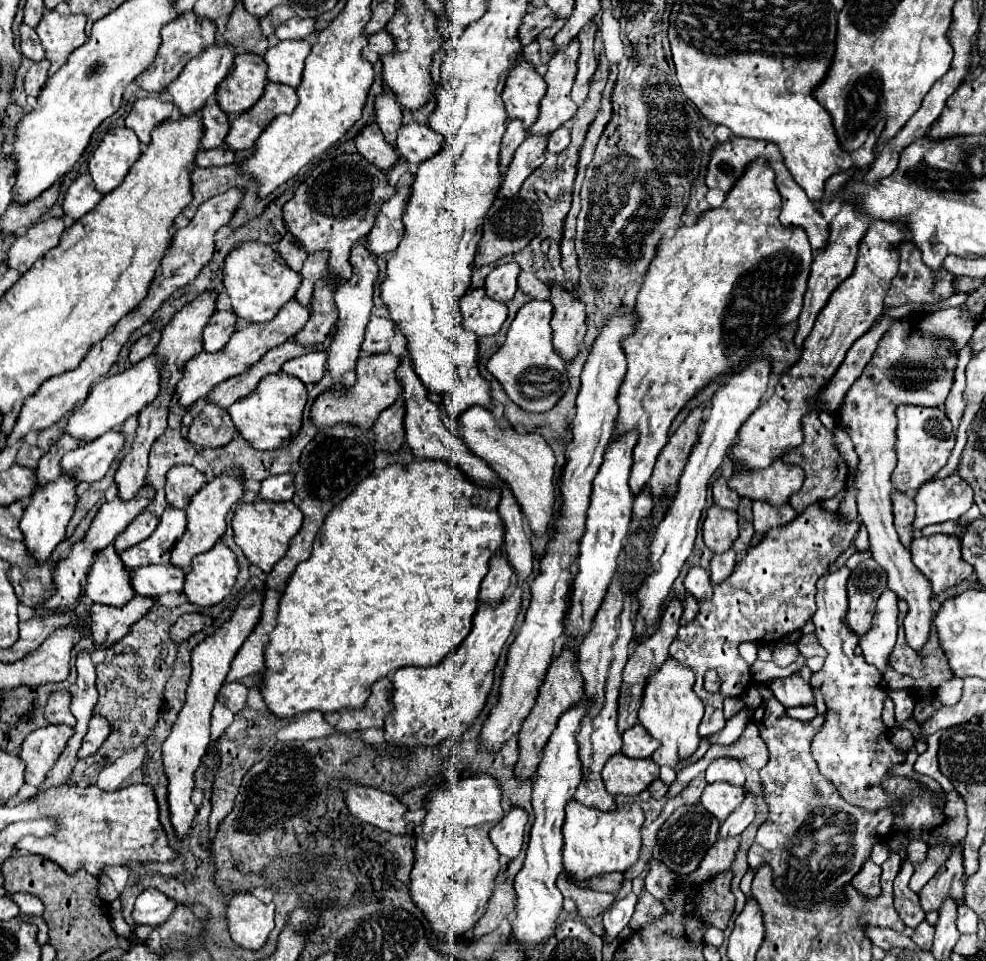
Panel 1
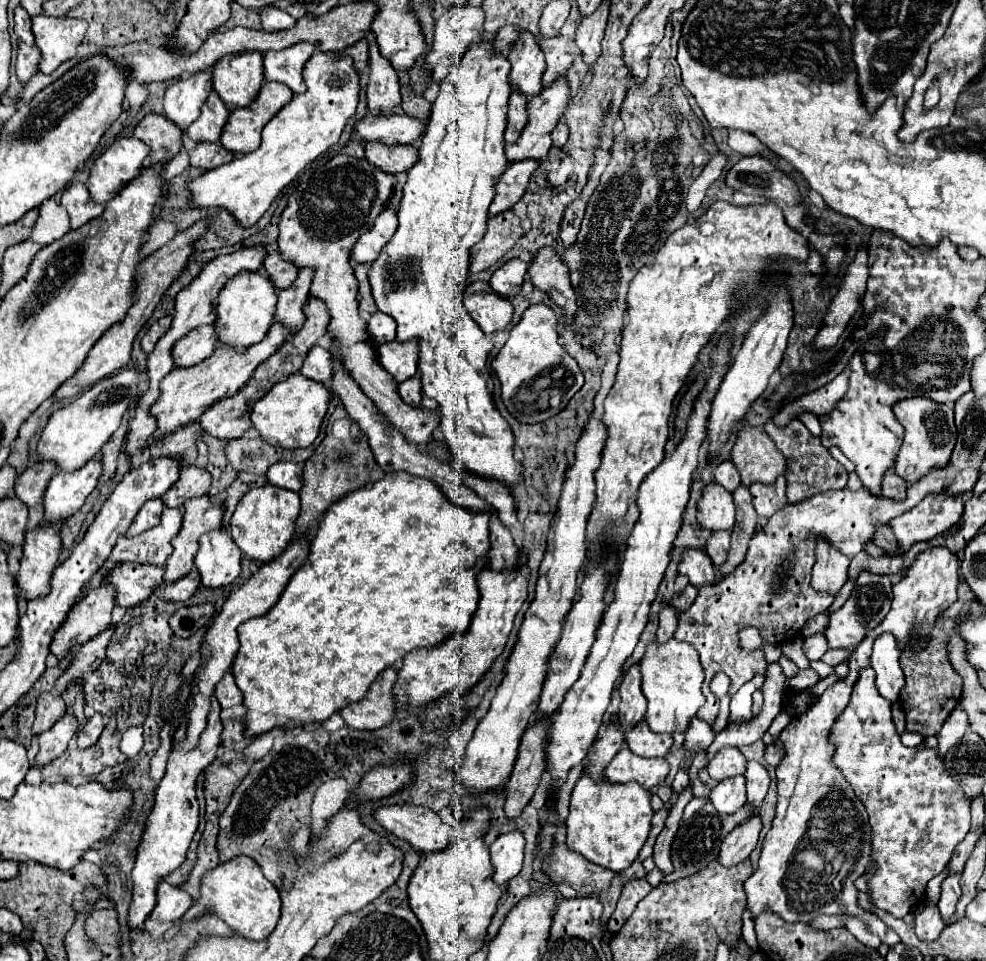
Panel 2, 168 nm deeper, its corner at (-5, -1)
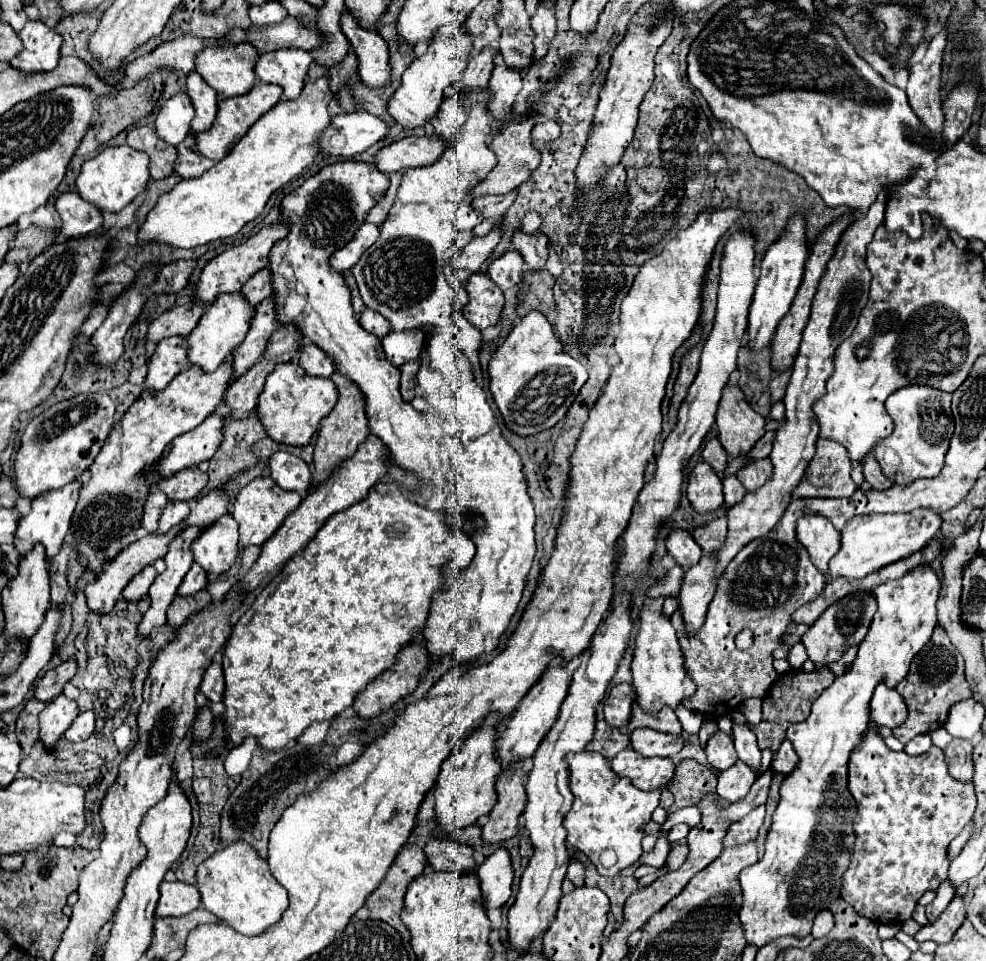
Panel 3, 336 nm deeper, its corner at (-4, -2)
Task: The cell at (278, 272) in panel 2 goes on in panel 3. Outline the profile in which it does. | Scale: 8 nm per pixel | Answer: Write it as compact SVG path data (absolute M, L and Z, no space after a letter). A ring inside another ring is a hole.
M260 270L256 272L244 286L242 286L242 296L246 298L246 302L254 308L258 306L262 300L272 296L272 278L270 278L270 270Z

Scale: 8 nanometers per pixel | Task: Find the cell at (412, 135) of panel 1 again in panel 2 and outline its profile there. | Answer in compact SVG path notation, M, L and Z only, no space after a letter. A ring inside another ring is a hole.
M391 115L391 117L363 117L355 131L363 141L381 141L385 145L415 145L417 139L425 133L425 123L409 115Z

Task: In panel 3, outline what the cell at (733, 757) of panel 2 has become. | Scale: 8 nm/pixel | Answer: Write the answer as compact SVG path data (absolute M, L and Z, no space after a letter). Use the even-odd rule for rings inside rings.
M722 730L714 732L714 734L708 738L704 752L706 752L706 758L708 758L710 766L712 766L716 772L722 772L722 770L730 768L730 766L738 760L736 750L734 750L734 746L732 746L732 736L726 734L726 732L722 732Z

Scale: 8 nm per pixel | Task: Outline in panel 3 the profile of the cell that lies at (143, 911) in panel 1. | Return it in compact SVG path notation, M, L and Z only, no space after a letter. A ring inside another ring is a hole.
M162 882L156 916L184 916L200 906L200 892L194 884Z

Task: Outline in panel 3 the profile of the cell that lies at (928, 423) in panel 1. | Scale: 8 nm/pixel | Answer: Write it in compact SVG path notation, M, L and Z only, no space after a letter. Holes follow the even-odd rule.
M920 384L904 386L886 400L886 410L894 420L894 430L888 438L880 440L874 446L874 456L882 472L894 484L908 486L908 482L914 482L920 478L932 478L940 474L950 438L954 434L954 418L950 412L950 400L952 400L952 394L932 388L932 386L930 388L920 386Z

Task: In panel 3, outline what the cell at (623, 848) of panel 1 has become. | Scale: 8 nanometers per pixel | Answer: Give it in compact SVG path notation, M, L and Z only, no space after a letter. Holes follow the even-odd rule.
M586 750L566 754L566 764L570 772L570 790L574 794L572 808L564 818L568 842L584 852L602 876L616 876L642 856L640 840L644 836L644 826L650 822L652 810L660 802L660 792L667 790L672 781L652 792L644 792L632 786L628 778L614 774L602 754Z

